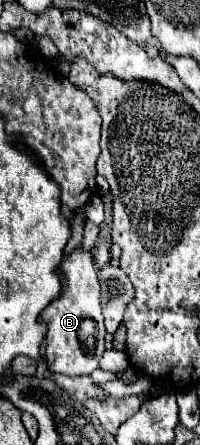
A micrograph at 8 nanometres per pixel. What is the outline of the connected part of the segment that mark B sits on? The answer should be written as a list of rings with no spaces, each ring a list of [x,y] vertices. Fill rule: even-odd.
[[[76,248],[68,258],[62,260],[60,276],[64,292],[42,312],[42,320],[48,324],[46,332],[48,370],[52,374],[66,374],[66,376],[90,374],[98,368],[98,362],[106,350],[104,348],[106,330],[100,308],[98,270],[92,262],[92,254],[88,250]]]

